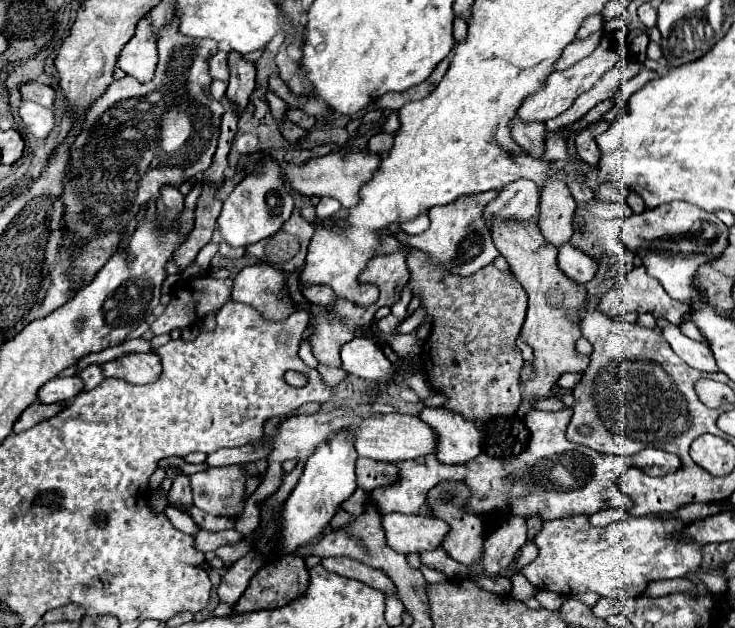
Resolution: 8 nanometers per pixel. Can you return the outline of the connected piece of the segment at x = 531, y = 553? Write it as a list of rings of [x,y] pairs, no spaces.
[[[527,541],[527,543],[521,547],[521,555],[519,555],[519,559],[517,559],[515,567],[517,567],[517,569],[521,569],[523,565],[531,563],[531,561],[537,557],[537,553],[539,553],[539,549],[537,549],[531,541]]]

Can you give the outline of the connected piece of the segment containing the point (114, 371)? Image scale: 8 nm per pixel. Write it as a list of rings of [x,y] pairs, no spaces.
[[[155,351],[127,353],[99,365],[105,379],[123,379],[127,383],[151,383],[159,377],[161,363]]]

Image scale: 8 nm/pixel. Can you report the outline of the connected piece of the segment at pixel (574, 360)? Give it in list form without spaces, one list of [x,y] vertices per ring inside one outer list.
[[[495,217],[493,221],[495,221],[491,227],[493,243],[497,251],[507,259],[511,273],[517,277],[517,281],[523,285],[523,289],[529,295],[529,311],[527,311],[527,319],[521,329],[521,337],[525,339],[525,343],[533,347],[533,353],[535,353],[533,365],[535,365],[537,375],[529,383],[525,383],[525,389],[523,389],[525,407],[529,409],[531,405],[527,405],[527,399],[529,397],[551,397],[553,387],[557,387],[557,379],[565,371],[587,369],[589,357],[579,355],[575,351],[575,343],[581,337],[581,331],[579,327],[571,323],[571,319],[563,319],[563,311],[567,311],[567,307],[585,307],[587,295],[585,295],[583,285],[571,283],[571,279],[567,279],[557,269],[557,263],[555,263],[557,249],[545,241],[545,237],[541,235],[533,219],[515,221],[515,219]]]

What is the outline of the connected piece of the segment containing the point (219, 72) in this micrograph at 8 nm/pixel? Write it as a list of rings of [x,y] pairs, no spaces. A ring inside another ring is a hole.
[[[219,51],[211,61],[209,61],[209,75],[211,79],[229,79],[229,69],[227,69],[227,53]]]

